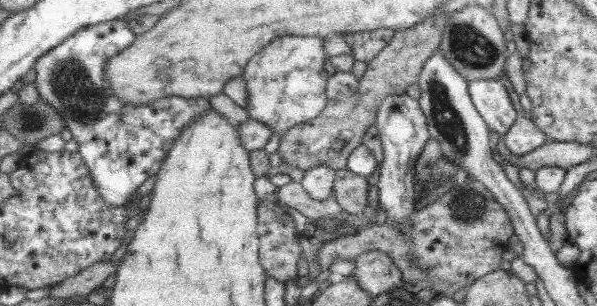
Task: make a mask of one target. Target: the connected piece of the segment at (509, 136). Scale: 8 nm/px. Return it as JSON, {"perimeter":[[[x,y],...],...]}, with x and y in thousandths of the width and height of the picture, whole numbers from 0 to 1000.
{"perimeter":[[[866,376],[861,402],[853,408],[844,438],[844,474],[861,510],[898,487],[913,461],[910,435],[888,395],[888,389]]]}

